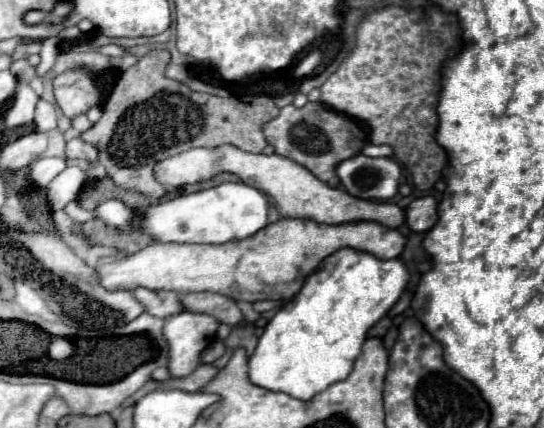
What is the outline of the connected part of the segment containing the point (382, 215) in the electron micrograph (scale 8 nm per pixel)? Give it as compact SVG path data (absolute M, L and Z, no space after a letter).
M221 145L215 149L195 147L195 149L189 149L189 151L183 151L183 153L177 153L173 157L159 161L153 171L155 171L155 179L167 189L179 189L189 183L205 181L225 171L235 173L243 179L245 185L259 189L269 199L273 197L273 203L283 217L303 217L303 219L313 219L317 223L327 223L327 225L337 225L345 221L379 221L381 225L387 225L393 229L397 229L405 221L405 215L397 205L383 203L383 201L375 203L375 201L357 199L349 195L345 189L329 187L327 183L319 181L309 169L303 169L303 165L287 157L281 157L277 153L271 153L271 155L247 153L235 145Z

